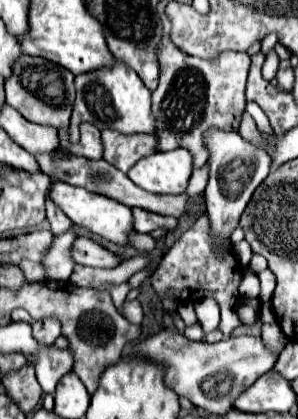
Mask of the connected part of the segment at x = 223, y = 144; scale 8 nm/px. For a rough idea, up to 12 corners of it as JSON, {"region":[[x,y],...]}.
{"region":[[208,129],[204,191],[212,235],[228,239],[268,157]]}

